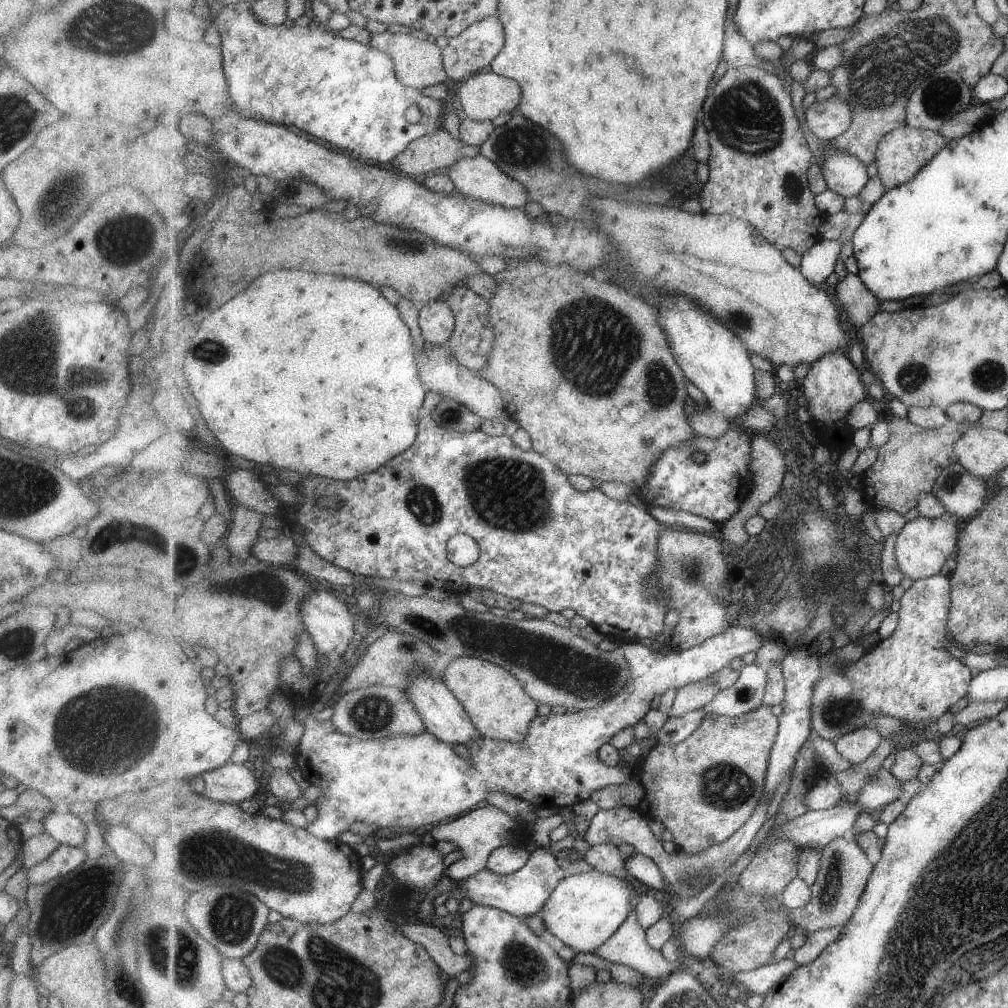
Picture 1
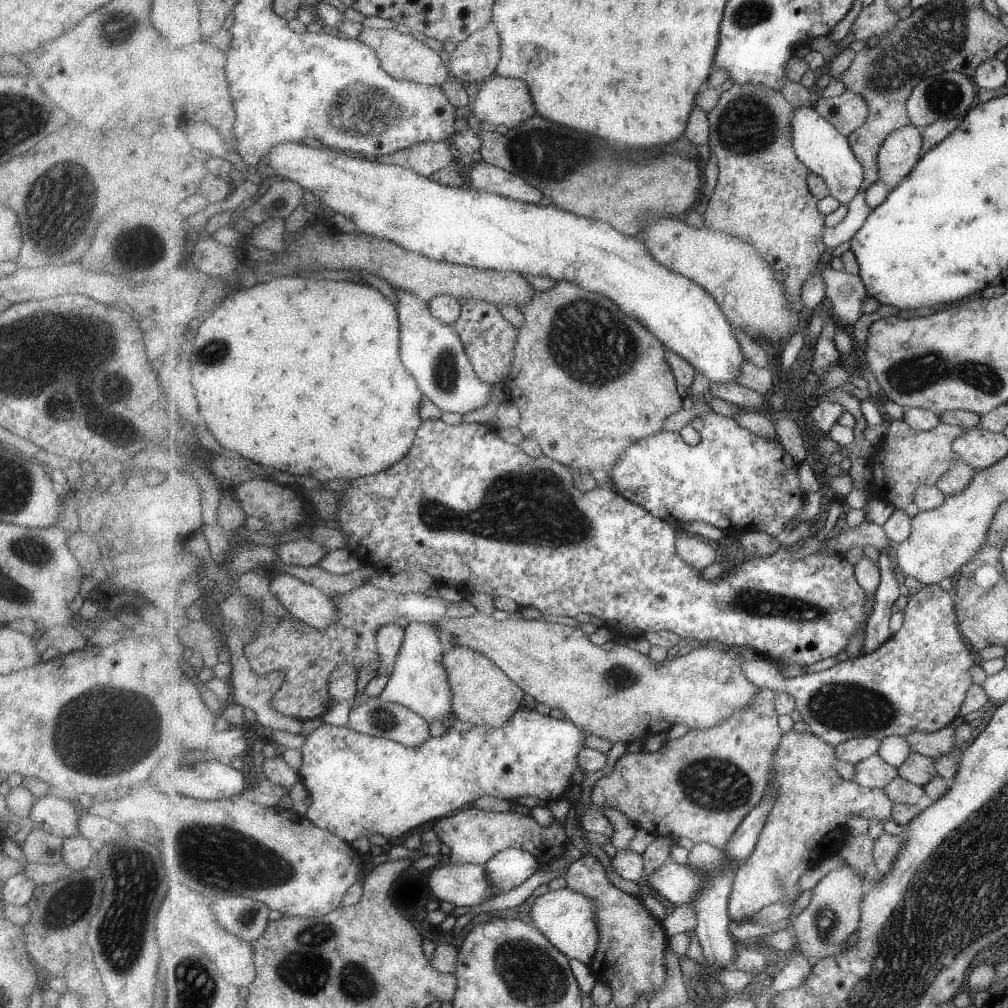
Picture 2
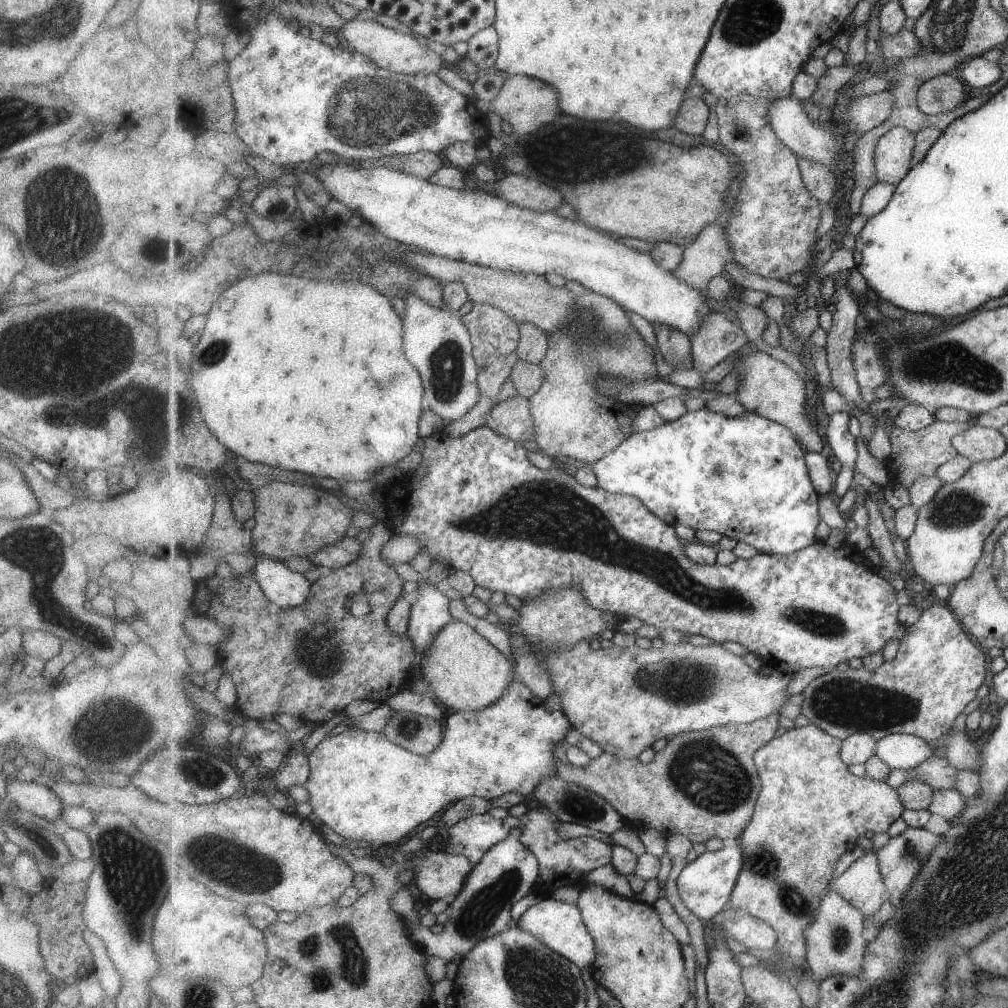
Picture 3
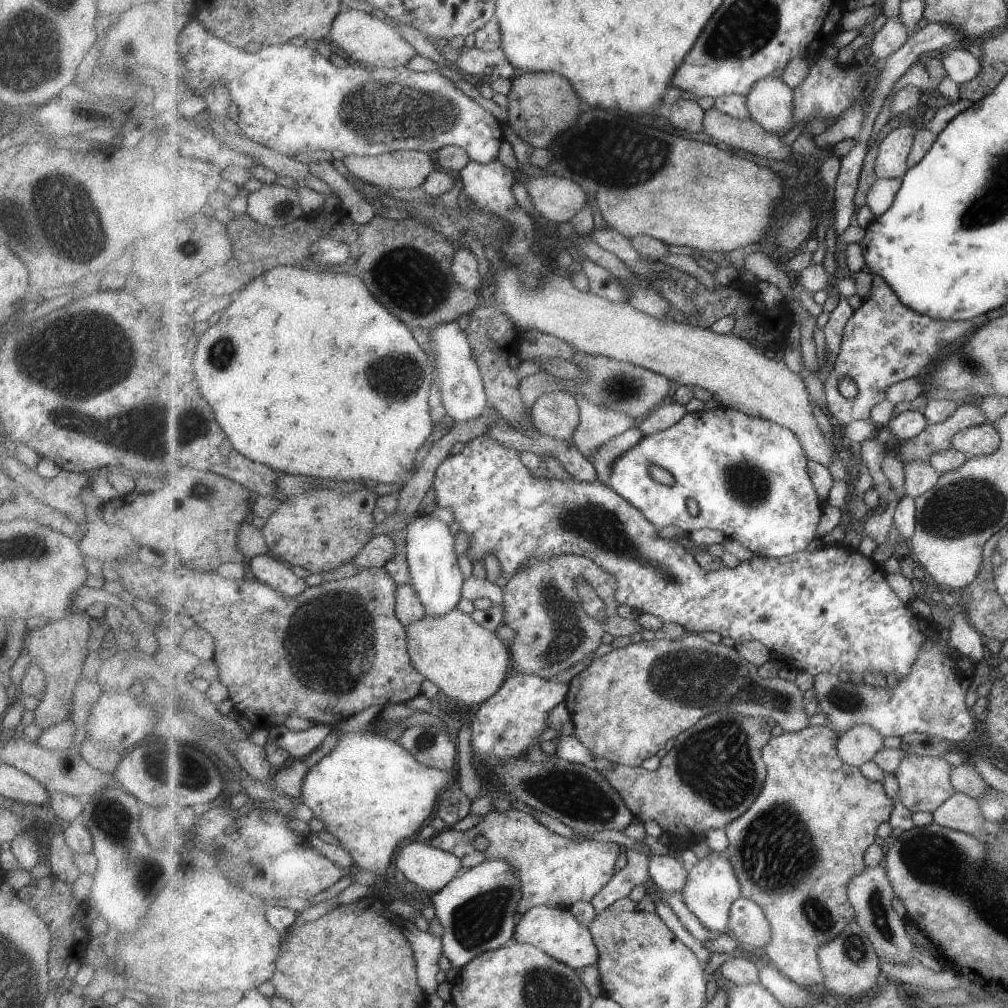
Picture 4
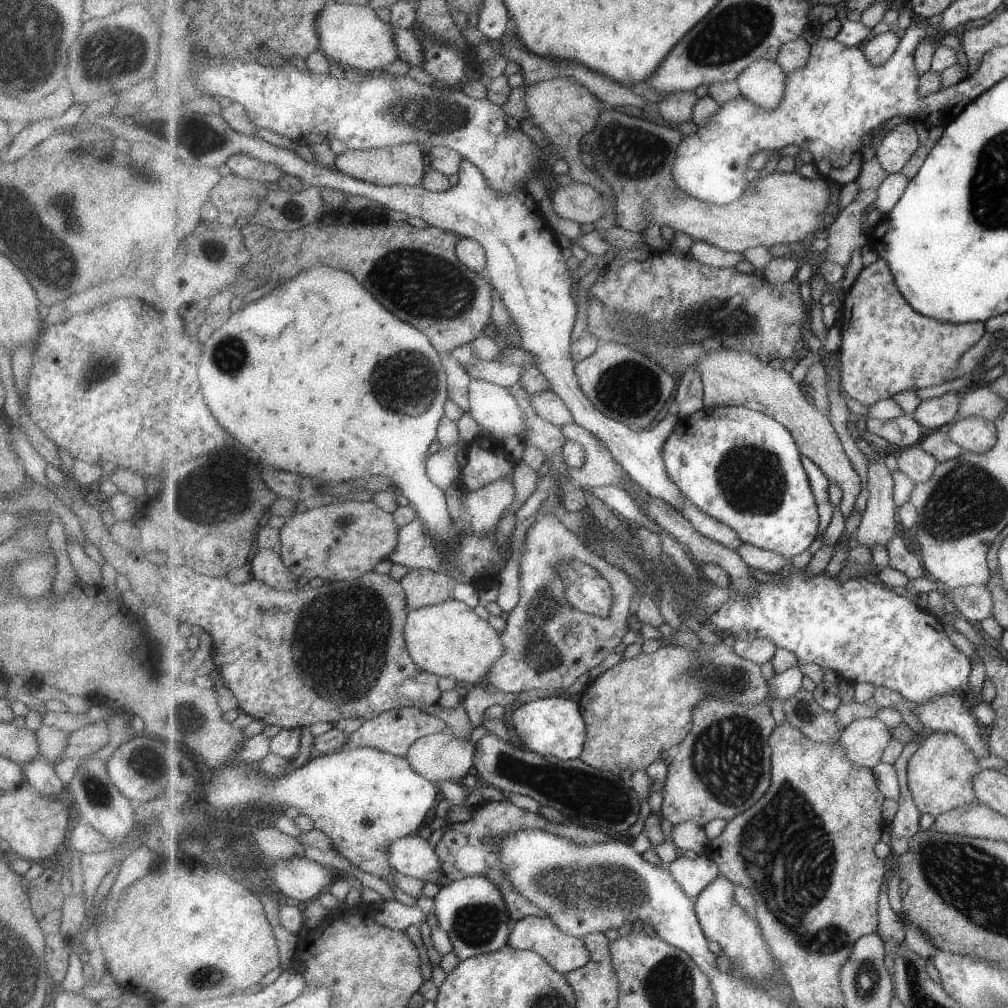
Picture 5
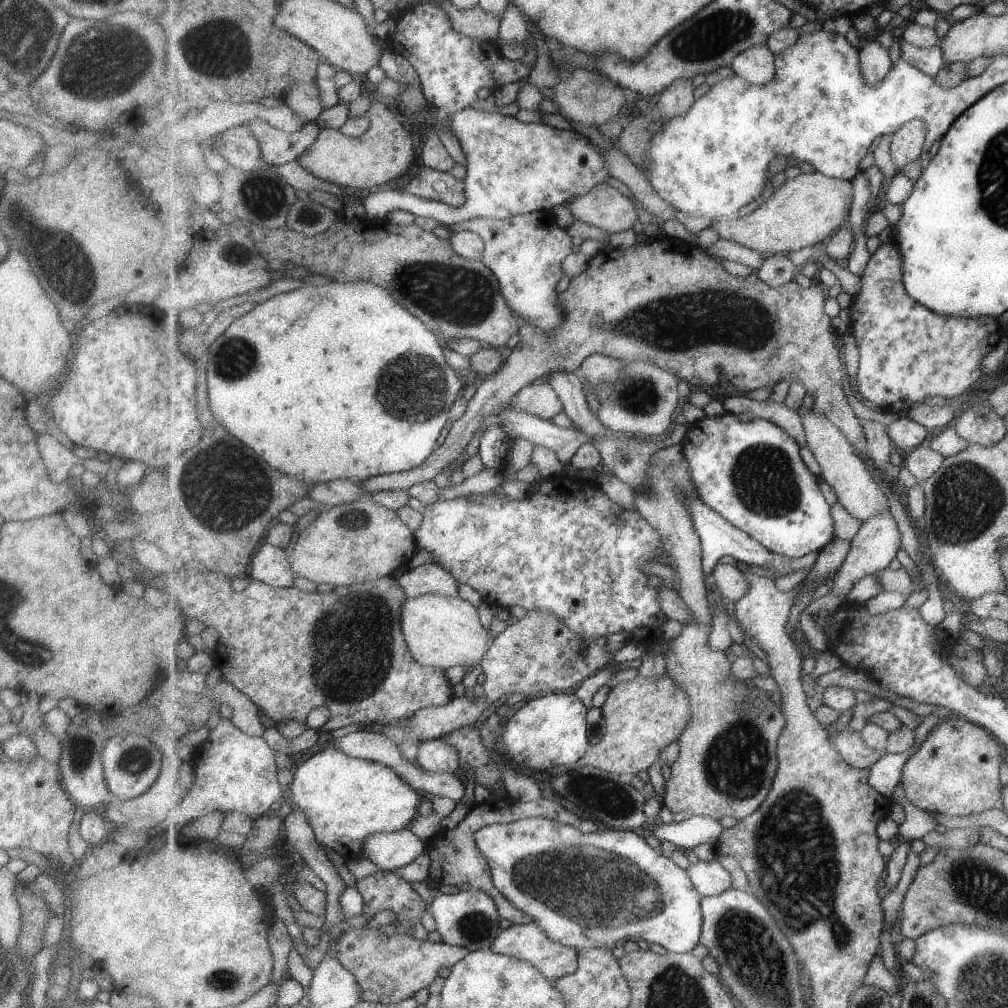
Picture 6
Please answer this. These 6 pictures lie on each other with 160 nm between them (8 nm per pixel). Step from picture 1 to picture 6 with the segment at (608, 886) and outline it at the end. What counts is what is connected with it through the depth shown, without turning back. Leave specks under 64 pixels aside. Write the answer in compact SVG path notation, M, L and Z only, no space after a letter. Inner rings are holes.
M535 921L524 925L511 924L493 941L490 949L495 954L509 955L534 964L551 981L578 971L579 953L551 940Z

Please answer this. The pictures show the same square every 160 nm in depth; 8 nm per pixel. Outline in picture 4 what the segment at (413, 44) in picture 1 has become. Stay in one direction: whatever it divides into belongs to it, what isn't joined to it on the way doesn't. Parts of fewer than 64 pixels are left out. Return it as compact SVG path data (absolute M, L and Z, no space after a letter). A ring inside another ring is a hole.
M350 8L340 12L333 23L329 34L330 46L351 62L365 64L378 69L396 69L404 67L417 50L401 36L401 32L387 19L379 20L365 11Z

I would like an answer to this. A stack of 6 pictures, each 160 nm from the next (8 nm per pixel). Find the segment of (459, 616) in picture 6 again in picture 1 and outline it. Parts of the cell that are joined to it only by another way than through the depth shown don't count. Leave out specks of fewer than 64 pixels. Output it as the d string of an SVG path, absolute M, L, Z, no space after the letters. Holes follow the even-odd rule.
M475 657L452 658L445 668L444 681L454 690L481 734L513 742L527 738L539 703L506 668Z

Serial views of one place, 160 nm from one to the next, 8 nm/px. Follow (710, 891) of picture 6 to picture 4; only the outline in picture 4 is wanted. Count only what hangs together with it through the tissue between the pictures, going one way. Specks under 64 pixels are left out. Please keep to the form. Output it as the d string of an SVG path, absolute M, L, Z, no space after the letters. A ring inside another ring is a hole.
M653 855L649 859L648 874L655 884L668 892L681 892L688 883L688 870L675 856Z

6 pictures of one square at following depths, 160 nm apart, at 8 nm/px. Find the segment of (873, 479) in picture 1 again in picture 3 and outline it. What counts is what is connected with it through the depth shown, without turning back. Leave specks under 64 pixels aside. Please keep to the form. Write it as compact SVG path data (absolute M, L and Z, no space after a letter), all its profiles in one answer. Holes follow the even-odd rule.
M936 420L927 428L915 432L902 429L897 423L893 423L890 434L893 452L887 460L896 483L903 483L909 489L919 477L935 476L942 464L958 455L958 450L952 445L953 437L970 428L968 421L948 423Z

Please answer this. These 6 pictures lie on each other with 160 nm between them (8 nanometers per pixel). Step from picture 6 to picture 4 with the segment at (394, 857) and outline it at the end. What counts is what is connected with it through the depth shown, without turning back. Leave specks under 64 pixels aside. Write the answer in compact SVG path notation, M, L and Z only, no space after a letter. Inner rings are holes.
M412 841L398 850L396 866L411 882L427 892L442 891L463 873L462 860L432 844Z

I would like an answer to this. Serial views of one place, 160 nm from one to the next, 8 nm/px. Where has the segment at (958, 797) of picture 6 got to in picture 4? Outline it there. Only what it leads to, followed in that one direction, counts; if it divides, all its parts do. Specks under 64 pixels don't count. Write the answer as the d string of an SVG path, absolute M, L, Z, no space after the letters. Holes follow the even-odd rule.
M907 755L902 759L895 772L900 782L900 791L897 794L896 800L899 800L914 813L917 811L934 813L937 808L958 792L952 781L954 766L945 757L941 756Z

